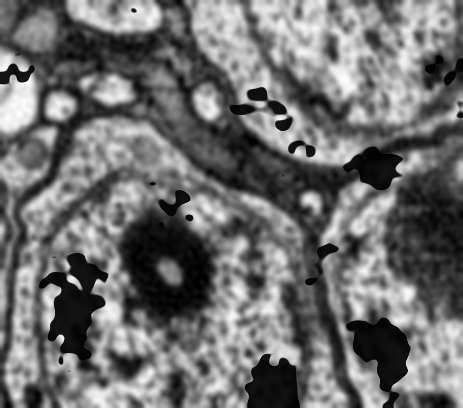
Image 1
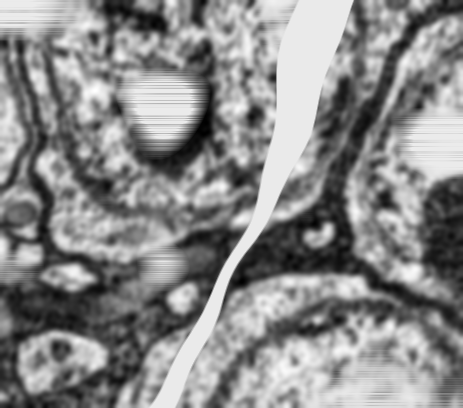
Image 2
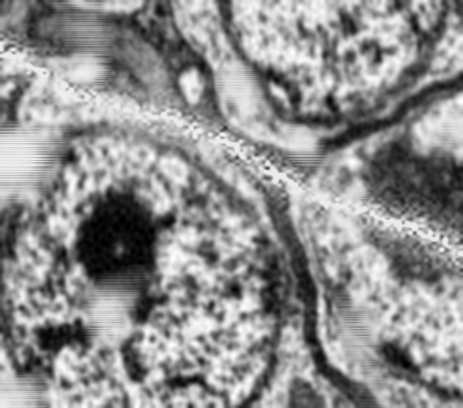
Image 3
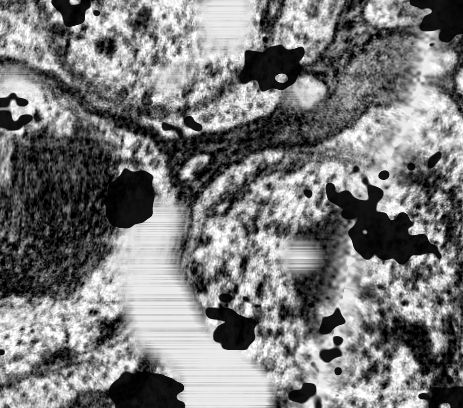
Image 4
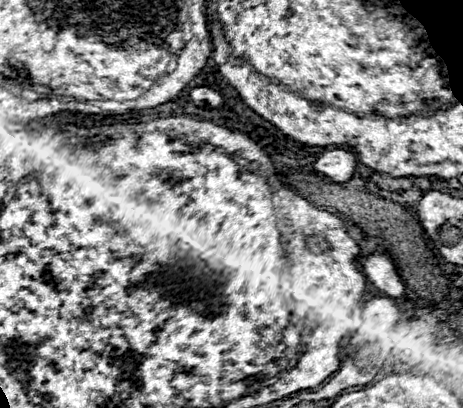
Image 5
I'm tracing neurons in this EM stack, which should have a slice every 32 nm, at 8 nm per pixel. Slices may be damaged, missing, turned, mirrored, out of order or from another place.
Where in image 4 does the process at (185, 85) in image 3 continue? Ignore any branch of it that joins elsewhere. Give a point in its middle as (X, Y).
(310, 89)

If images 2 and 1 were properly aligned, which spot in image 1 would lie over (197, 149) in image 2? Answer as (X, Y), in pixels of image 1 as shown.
(196, 241)

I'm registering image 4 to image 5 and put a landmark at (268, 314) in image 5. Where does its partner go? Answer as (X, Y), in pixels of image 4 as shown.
(411, 200)

